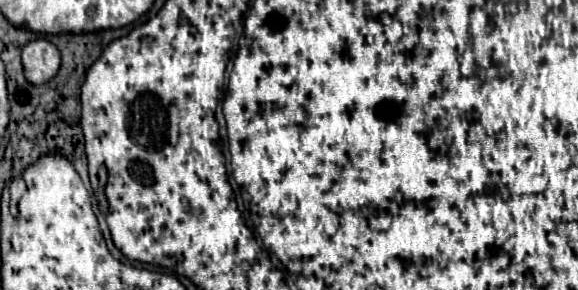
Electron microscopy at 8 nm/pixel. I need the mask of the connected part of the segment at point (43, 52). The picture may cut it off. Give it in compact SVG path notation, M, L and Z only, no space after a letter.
M38 39L22 49L22 65L26 81L32 85L42 85L58 73L60 53L50 41Z

